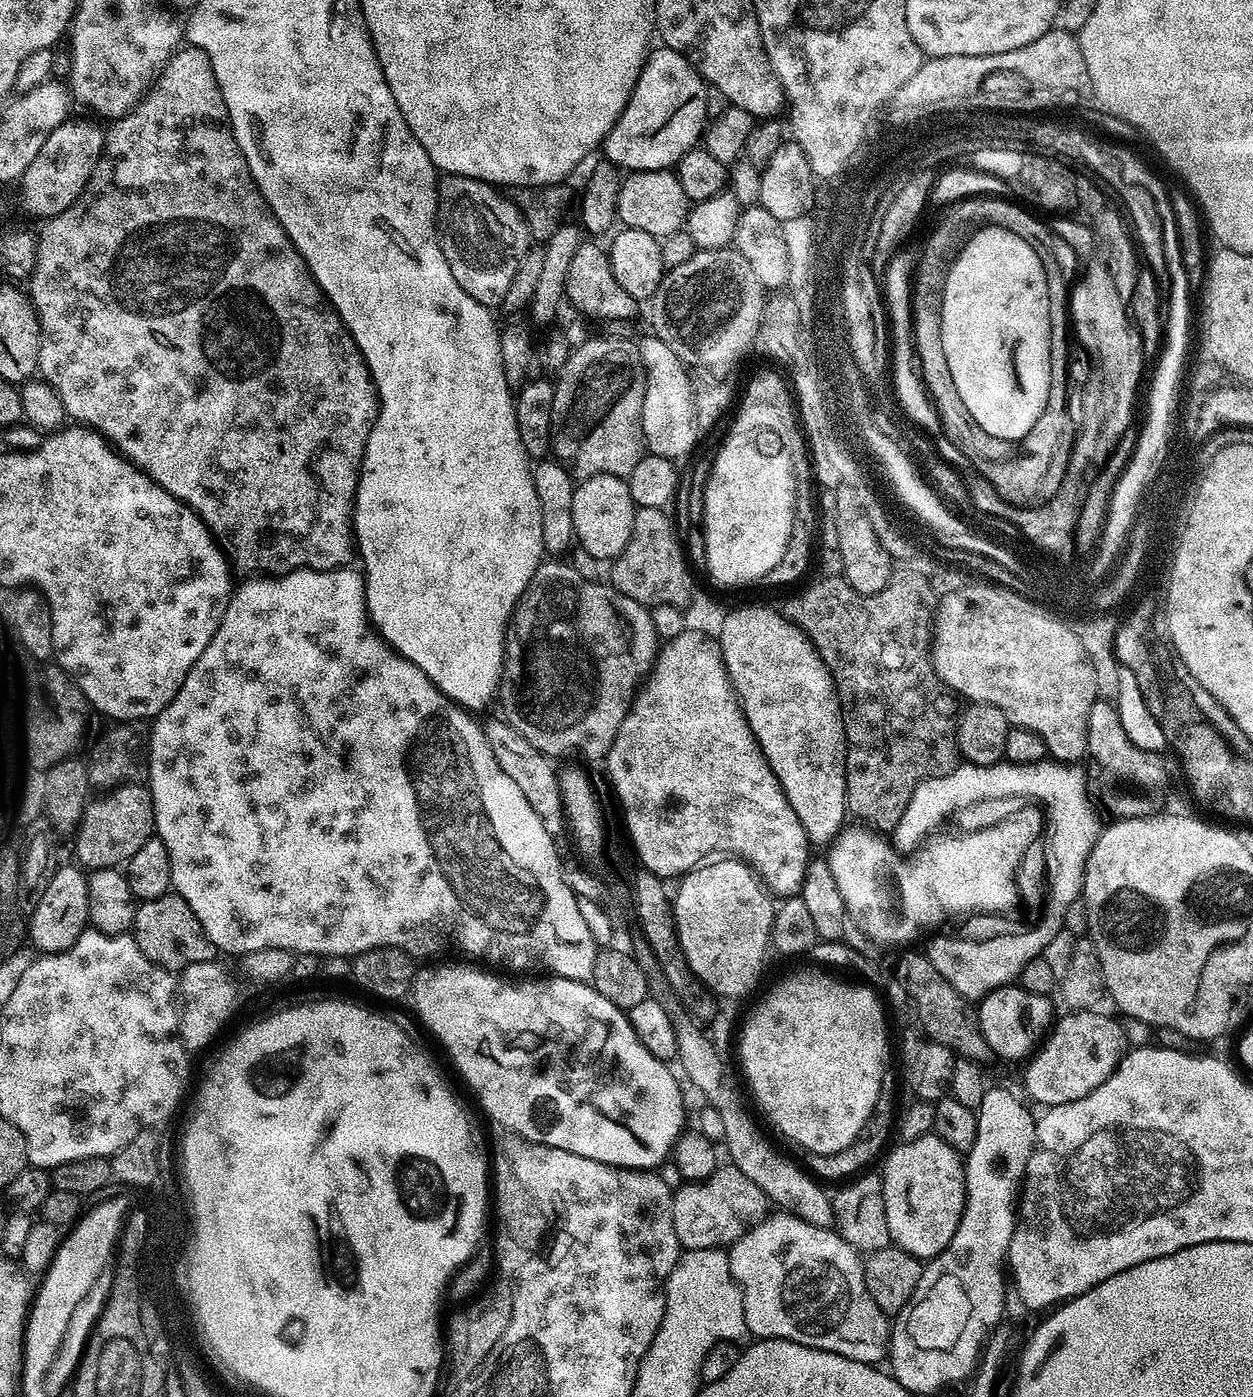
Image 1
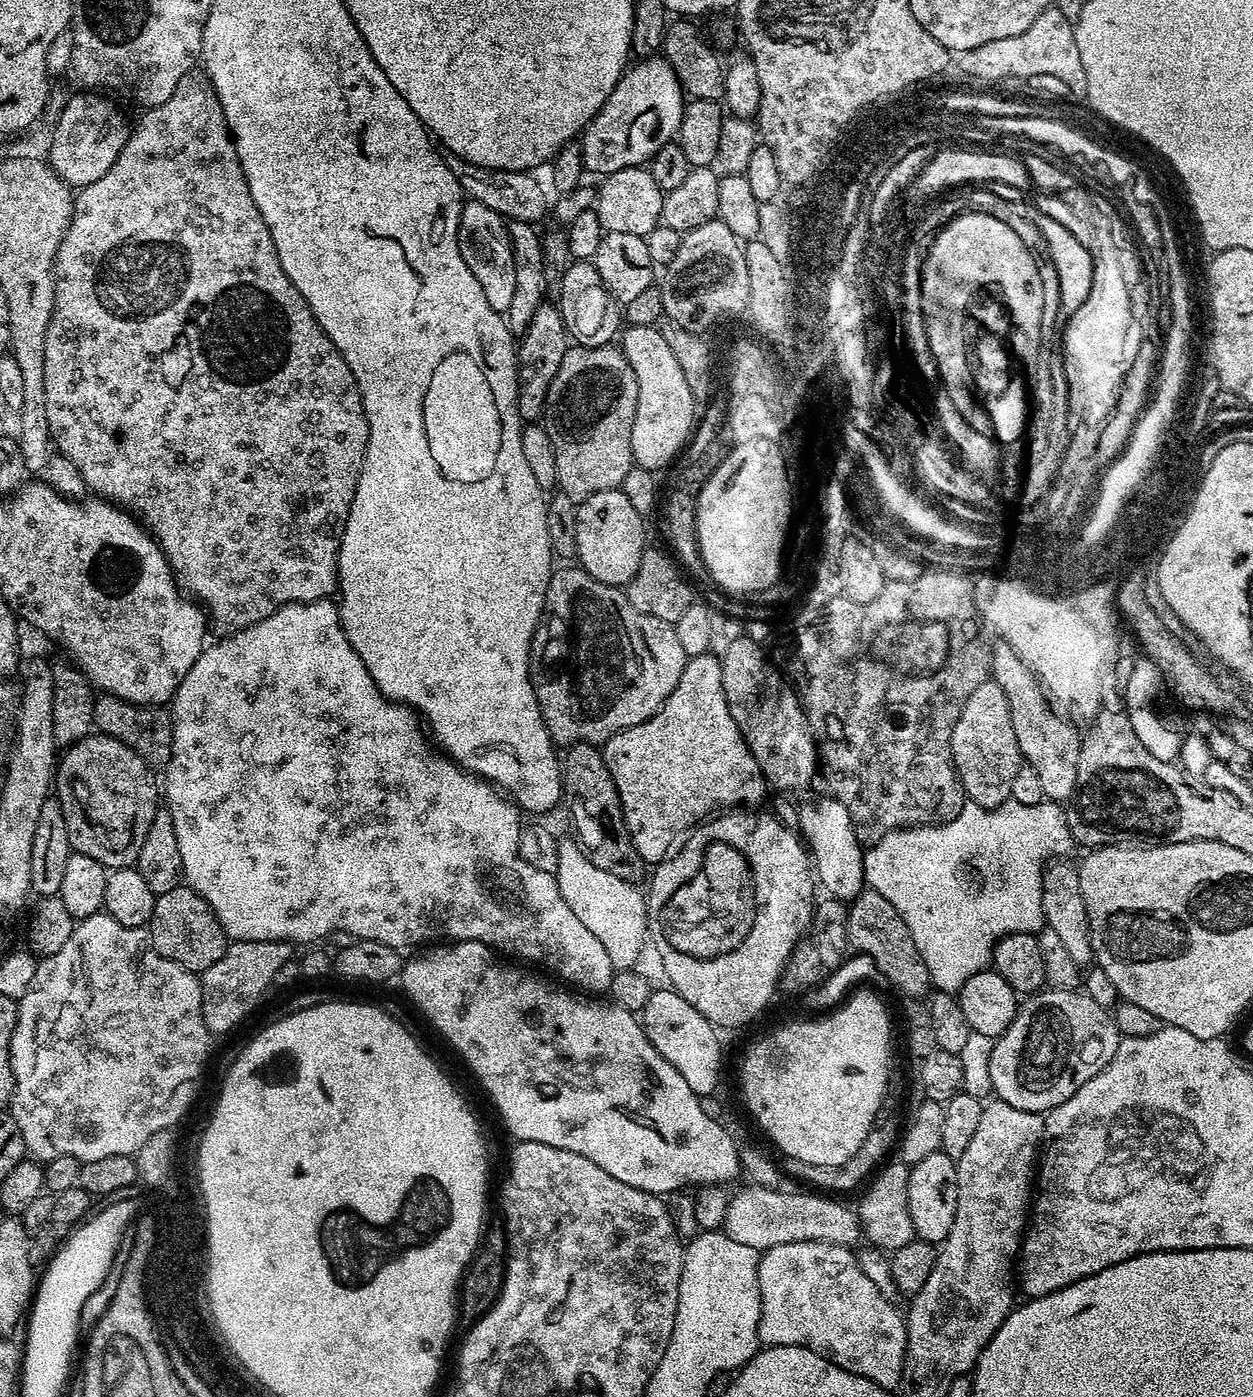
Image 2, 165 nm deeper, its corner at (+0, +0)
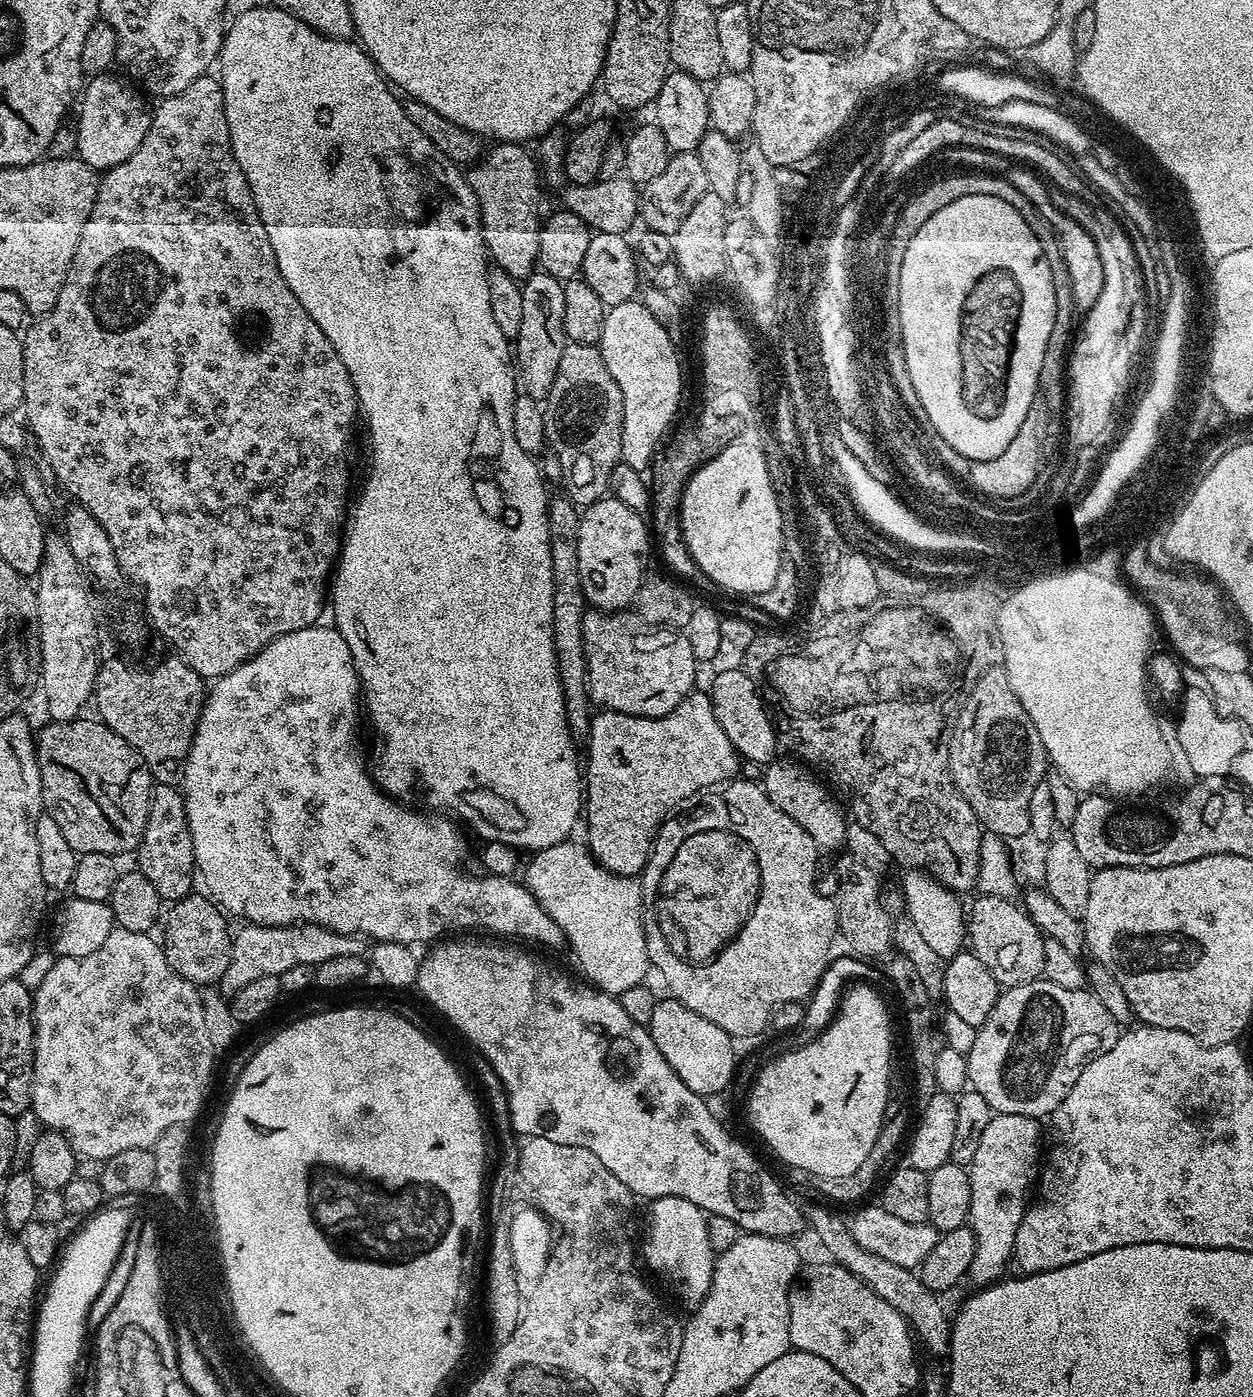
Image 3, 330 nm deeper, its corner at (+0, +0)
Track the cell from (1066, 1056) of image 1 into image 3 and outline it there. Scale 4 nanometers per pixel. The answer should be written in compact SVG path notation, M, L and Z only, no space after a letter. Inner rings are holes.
M1046 979L1022 986L1004 988L996 1000L994 1010L976 1029L974 1046L967 1055L968 1083L971 1091L982 1094L990 1102L993 1113L1022 1114L1037 1118L1051 1117L1052 1112L1070 1094L1084 1065L1095 1056L1101 1056L1122 1035L1121 1025L1110 1018L1106 1006L1098 1002L1091 990L1065 990Z

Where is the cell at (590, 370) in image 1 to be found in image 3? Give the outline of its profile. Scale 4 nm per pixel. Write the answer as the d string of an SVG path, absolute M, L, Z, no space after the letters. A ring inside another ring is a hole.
M565 343L562 359L558 361L558 374L554 374L554 386L550 386L542 407L546 422L544 439L560 463L560 472L568 483L568 499L576 506L605 499L610 474L614 466L622 463L622 390L618 390L618 382L614 382L610 370L606 370L606 362L597 345Z

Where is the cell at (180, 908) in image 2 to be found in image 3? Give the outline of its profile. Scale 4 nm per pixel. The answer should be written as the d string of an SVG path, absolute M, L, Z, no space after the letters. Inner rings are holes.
M193 894L175 901L167 909L162 920L164 936L162 947L166 954L166 962L182 978L197 986L212 986L226 974L226 966L230 966L230 950L232 949L233 929L228 929L229 917L207 895Z

